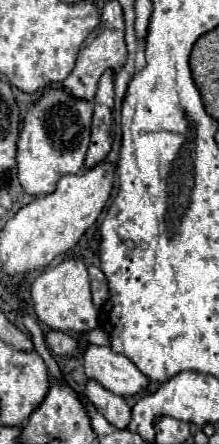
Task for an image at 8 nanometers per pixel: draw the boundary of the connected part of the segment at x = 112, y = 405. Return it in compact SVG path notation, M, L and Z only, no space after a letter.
M97 380L87 382L85 396L97 408L97 412L105 416L107 422L111 422L117 428L127 428L127 424L131 420L131 408L127 406L123 396L109 392Z

